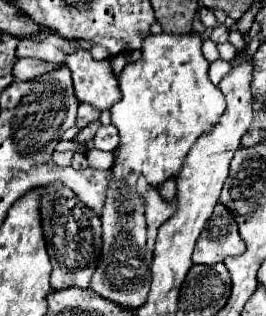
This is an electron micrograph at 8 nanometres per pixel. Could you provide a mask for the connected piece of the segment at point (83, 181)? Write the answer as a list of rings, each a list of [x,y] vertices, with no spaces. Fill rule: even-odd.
[[[61,168],[63,170],[63,184],[67,184],[91,210],[97,214],[103,208],[105,202],[105,190],[109,186],[109,178],[113,178],[111,170],[73,170],[73,168]]]

